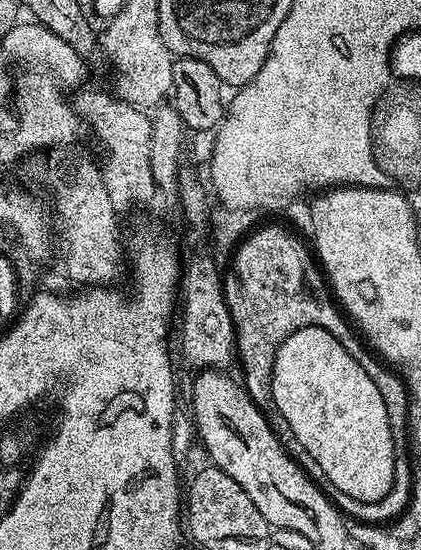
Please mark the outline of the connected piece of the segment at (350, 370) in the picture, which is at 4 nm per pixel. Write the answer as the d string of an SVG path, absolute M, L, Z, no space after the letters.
M304 327L292 332L292 336L280 344L274 357L272 396L277 417L285 420L296 440L308 448L308 456L320 464L325 481L336 484L336 488L352 496L352 500L375 502L380 496L388 496L394 479L394 441L388 424L388 408L384 408L380 391L364 368L348 356L344 344L336 340L332 332L320 327Z

